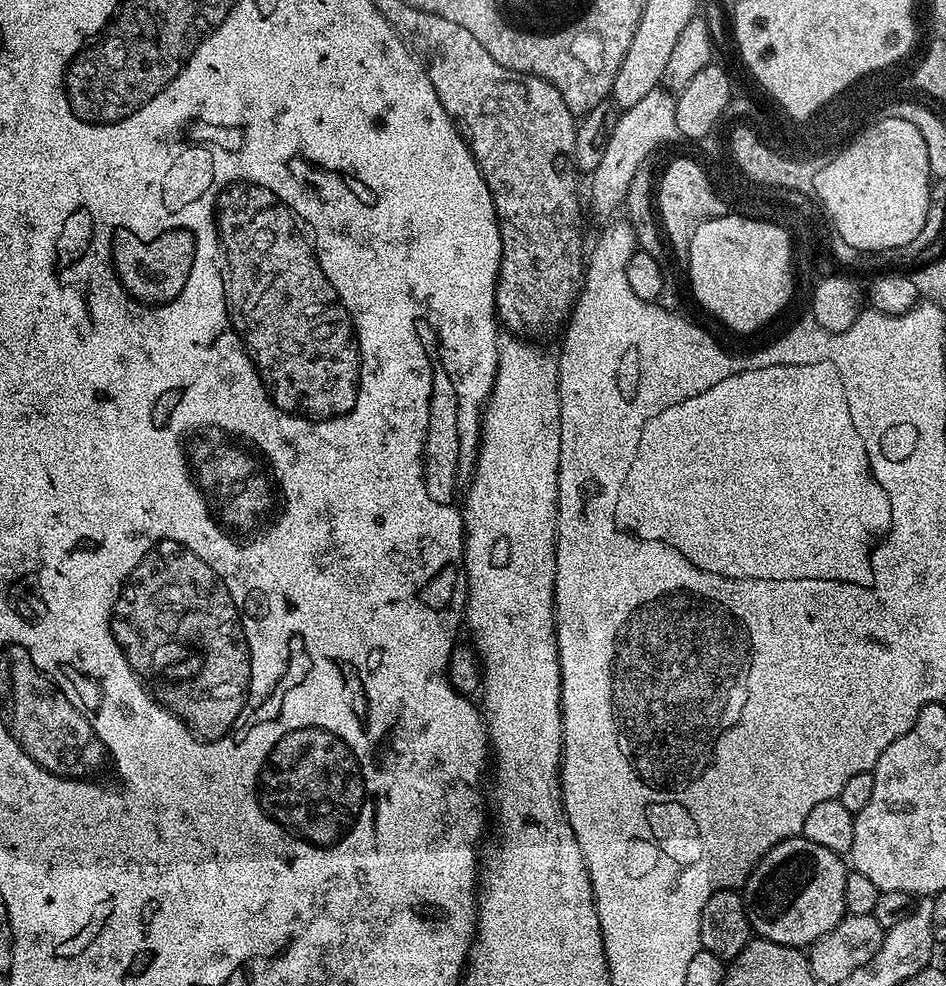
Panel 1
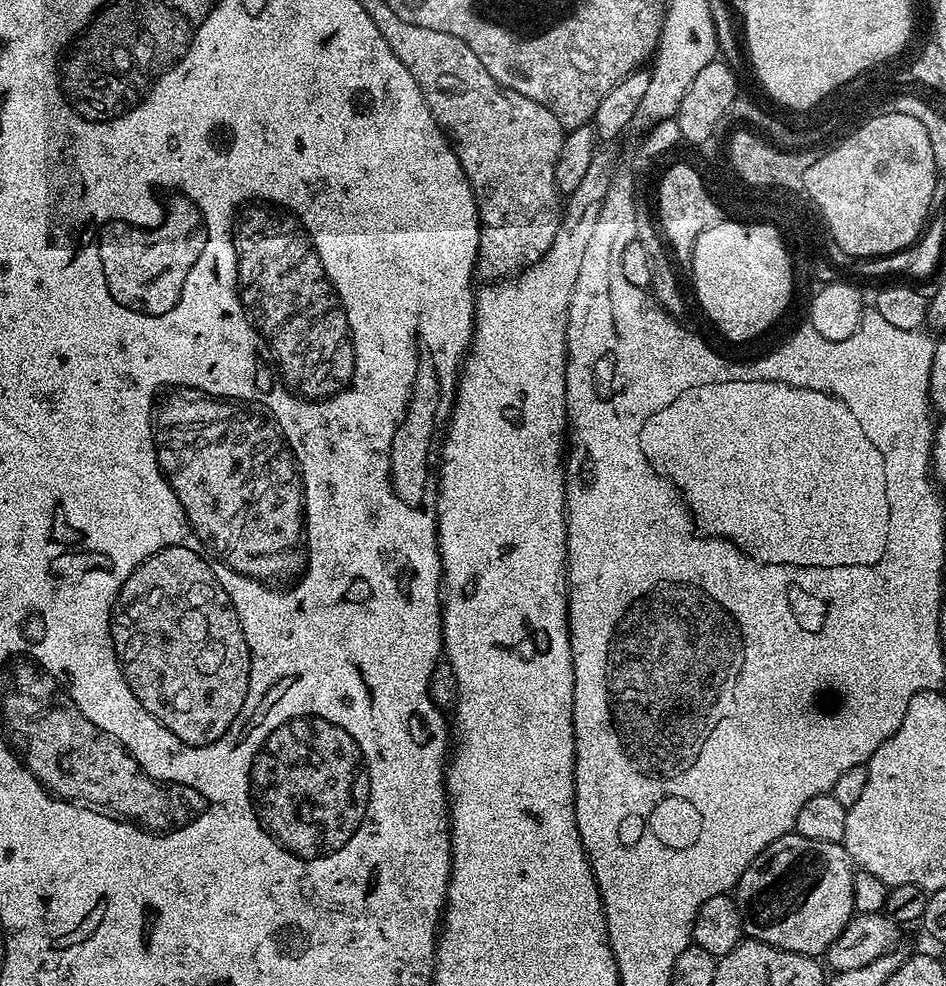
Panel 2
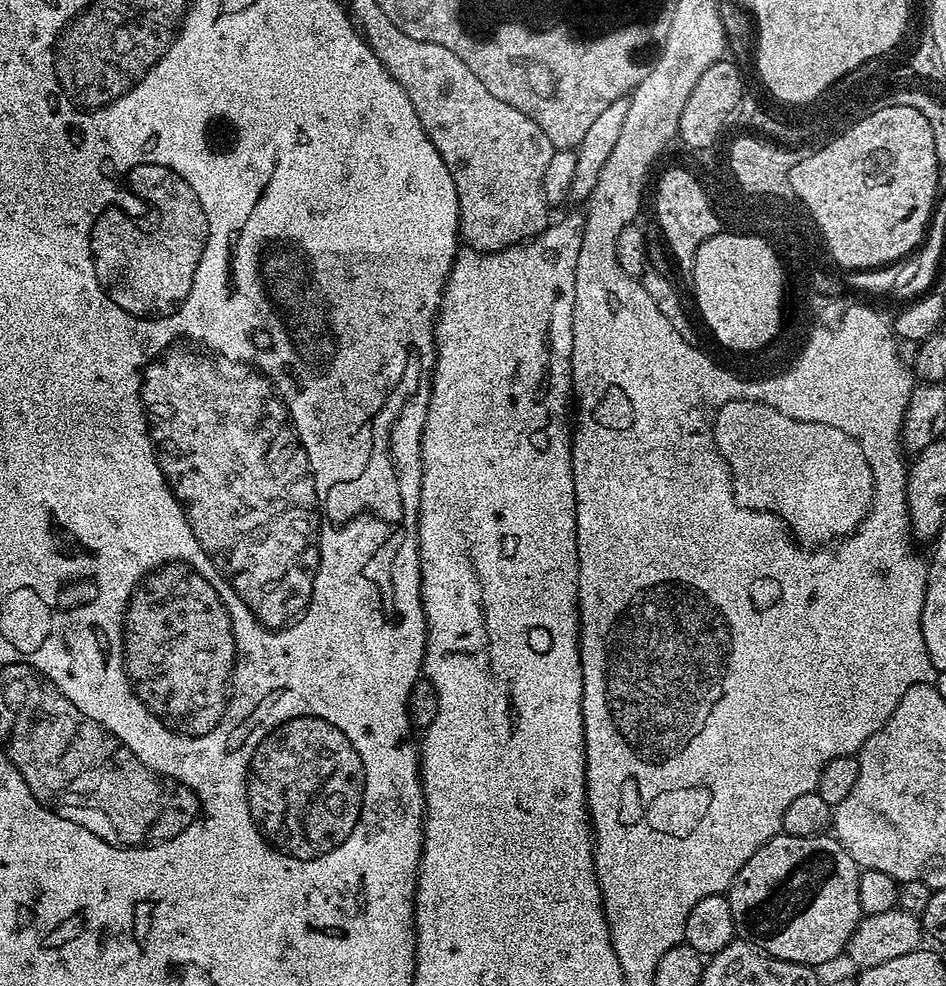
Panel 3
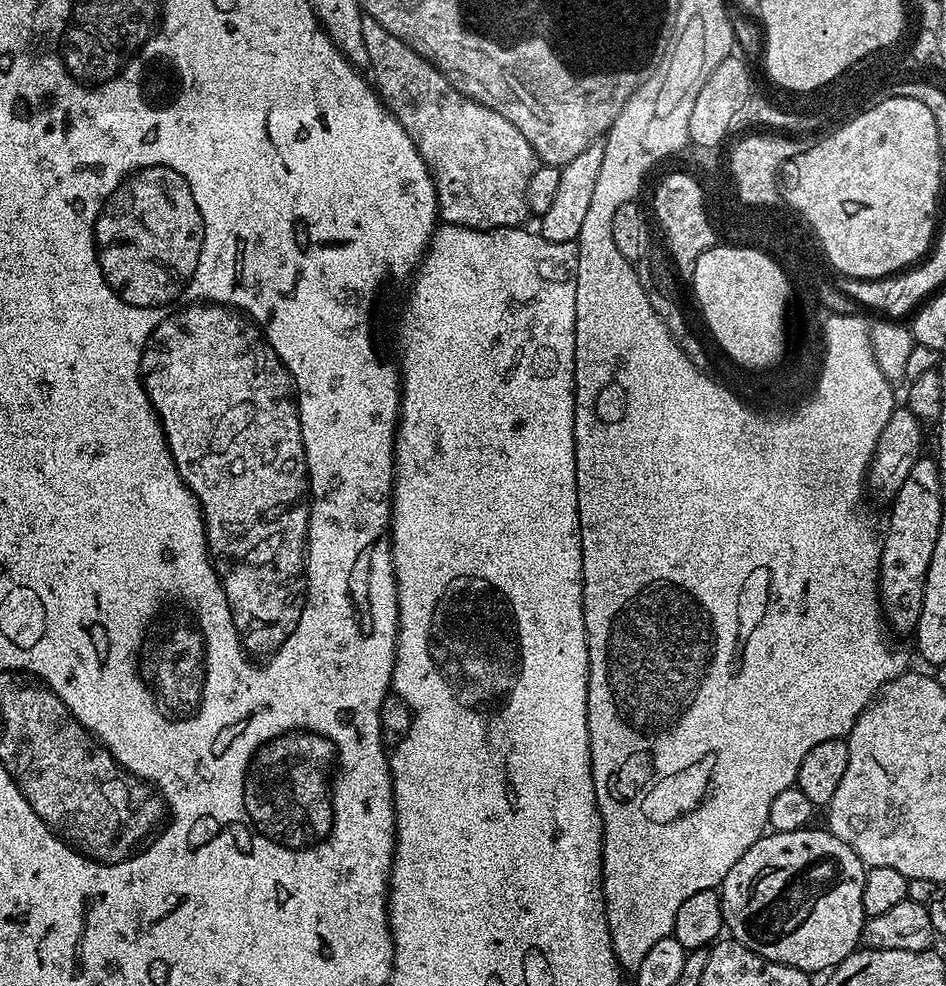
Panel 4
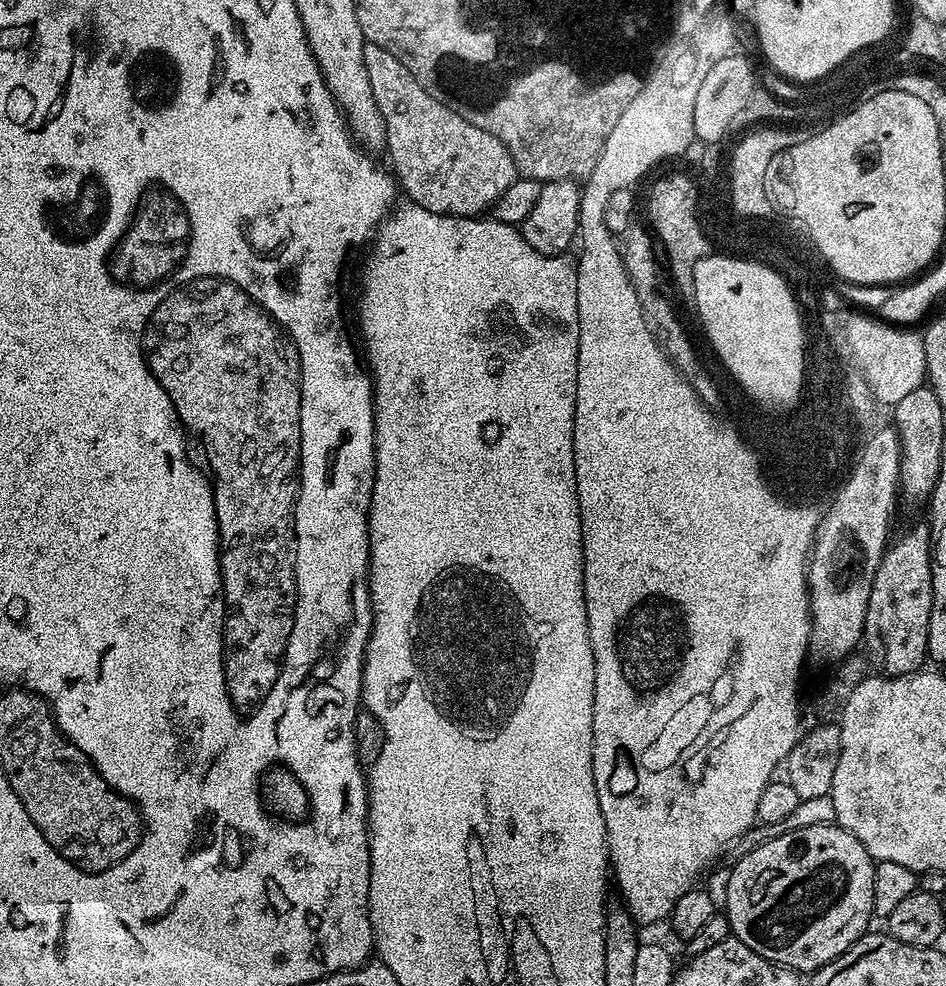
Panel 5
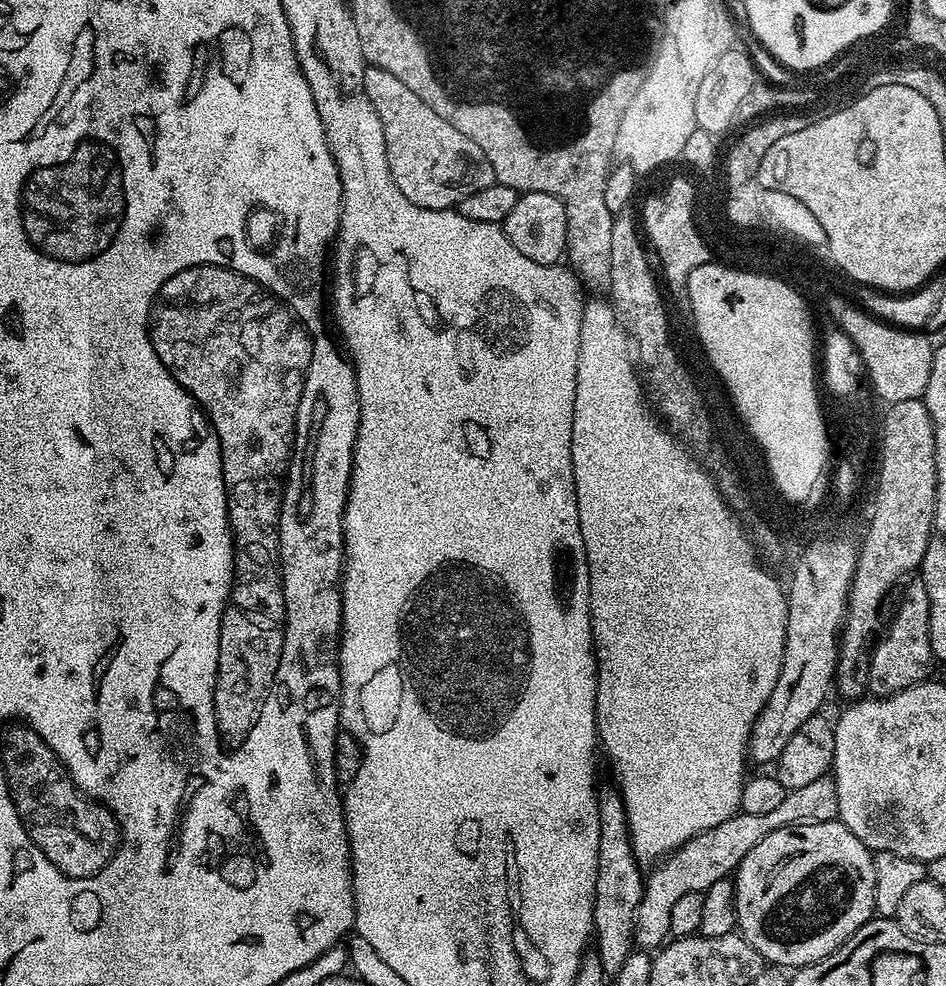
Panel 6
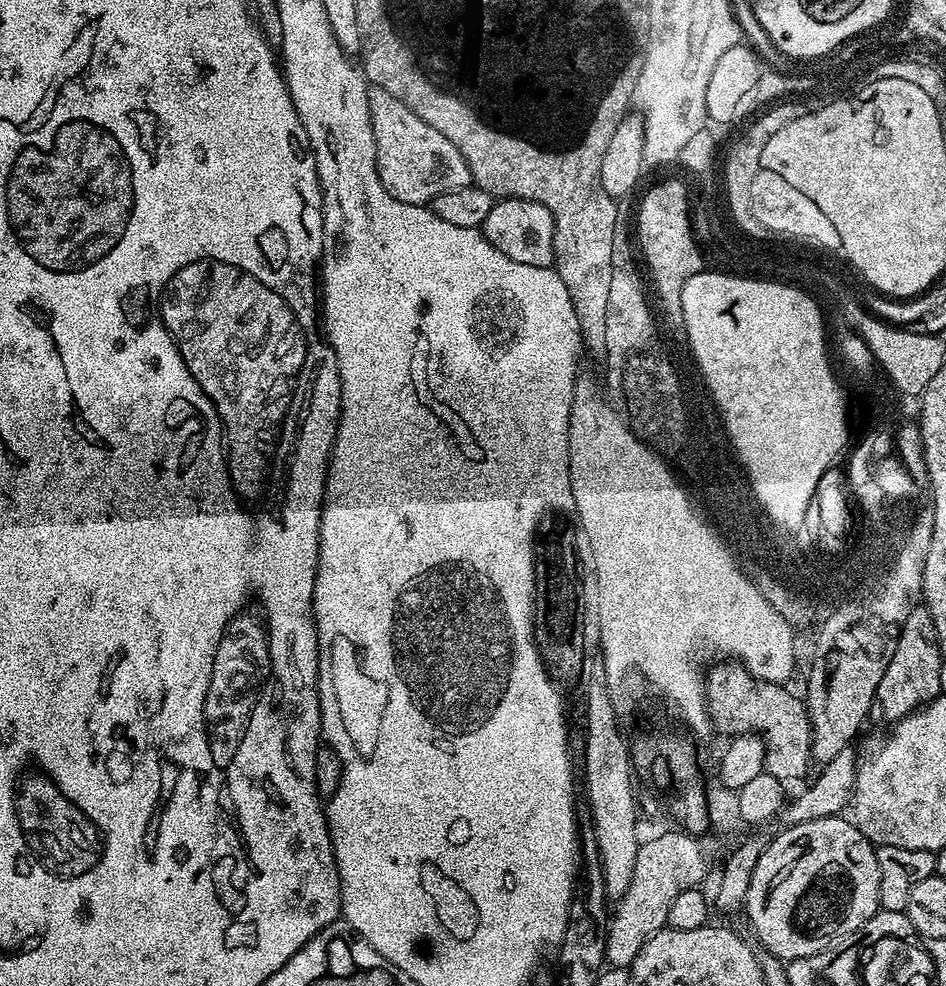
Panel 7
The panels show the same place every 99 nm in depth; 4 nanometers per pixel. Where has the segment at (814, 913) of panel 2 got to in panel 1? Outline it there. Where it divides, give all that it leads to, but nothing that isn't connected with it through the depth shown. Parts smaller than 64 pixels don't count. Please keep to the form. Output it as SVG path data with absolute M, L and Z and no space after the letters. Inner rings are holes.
M803 834L791 836L781 844L775 844L755 864L752 872L742 885L742 895L748 921L757 937L785 944L791 948L807 949L822 934L830 934L834 926L844 919L844 895L846 894L846 878L849 869L844 868L841 853L826 850L826 846L818 846L818 842L810 842Z

